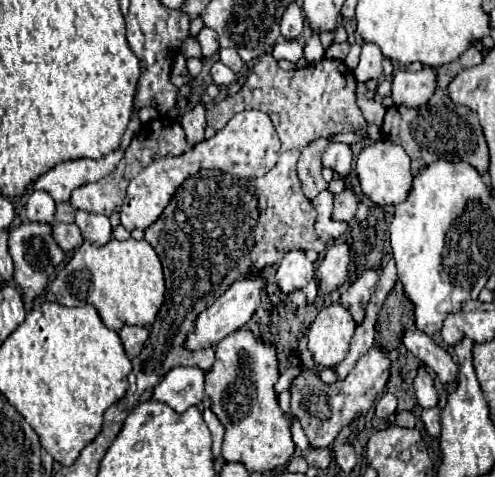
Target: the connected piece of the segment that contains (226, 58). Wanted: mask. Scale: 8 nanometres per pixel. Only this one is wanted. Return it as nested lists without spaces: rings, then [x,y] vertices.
[[[232,47],[220,49],[220,61],[222,61],[224,65],[228,65],[234,73],[238,73],[238,71],[242,69],[242,65],[244,65],[244,61],[240,59],[240,55],[238,55],[236,49],[232,49]]]

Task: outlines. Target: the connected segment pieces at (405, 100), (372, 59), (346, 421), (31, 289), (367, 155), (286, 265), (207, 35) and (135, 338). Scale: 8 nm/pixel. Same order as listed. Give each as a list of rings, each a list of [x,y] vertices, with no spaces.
[[[424,67],[420,71],[400,69],[392,79],[392,99],[396,105],[418,107],[424,105],[436,89],[436,71]]]
[[[364,43],[362,53],[360,53],[360,63],[354,69],[354,75],[360,83],[366,83],[370,79],[378,79],[382,75],[382,53],[378,45],[374,43]]]
[[[372,345],[372,349],[362,355],[352,373],[344,381],[336,381],[334,385],[326,385],[318,373],[304,369],[290,383],[292,403],[290,409],[302,423],[302,429],[312,447],[328,447],[342,427],[350,425],[354,417],[366,413],[380,393],[386,389],[386,381],[390,377],[392,361],[380,345]]]
[[[26,221],[18,227],[14,227],[10,231],[8,247],[10,247],[10,255],[14,259],[14,283],[22,289],[22,295],[26,299],[38,297],[50,279],[48,275],[52,275],[56,271],[56,267],[64,261],[64,251],[56,245],[56,241],[52,237],[52,223]]]
[[[370,141],[368,145],[364,145],[356,159],[356,173],[360,179],[362,193],[376,205],[396,205],[404,201],[408,189],[412,187],[408,155],[404,153],[404,149],[400,149],[400,145],[392,145],[388,141]]]
[[[294,249],[288,251],[278,267],[276,279],[282,293],[292,293],[294,289],[302,289],[314,277],[314,265],[306,259],[304,251]]]
[[[204,27],[202,31],[200,31],[200,35],[198,35],[198,39],[200,39],[200,47],[202,47],[202,55],[204,57],[212,57],[220,47],[218,47],[218,37],[216,37],[216,33],[212,31],[212,29],[208,29],[208,27]]]
[[[124,325],[120,331],[118,331],[120,339],[122,339],[122,345],[124,345],[124,351],[130,359],[138,357],[140,351],[144,349],[144,343],[148,339],[148,329],[146,327],[132,327],[132,325]]]

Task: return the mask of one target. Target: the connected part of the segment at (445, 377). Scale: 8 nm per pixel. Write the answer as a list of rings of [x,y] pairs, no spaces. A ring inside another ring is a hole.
[[[406,331],[402,337],[402,343],[406,345],[408,351],[412,351],[426,367],[434,369],[434,373],[438,375],[438,379],[442,383],[450,383],[458,377],[458,367],[452,361],[450,353],[436,345],[432,341],[432,337],[428,337],[424,331]]]

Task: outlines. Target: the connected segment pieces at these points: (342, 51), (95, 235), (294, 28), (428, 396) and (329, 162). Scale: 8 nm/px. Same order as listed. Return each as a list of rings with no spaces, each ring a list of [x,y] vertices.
[[[340,43],[340,45],[330,45],[326,49],[326,57],[328,59],[338,59],[338,61],[344,61],[348,55],[348,43]]]
[[[78,211],[76,213],[76,225],[84,233],[84,239],[96,245],[104,245],[112,239],[110,235],[110,221],[106,215],[98,213],[88,213],[88,211]]]
[[[290,3],[282,15],[282,21],[280,21],[280,29],[282,29],[282,35],[286,39],[296,39],[300,33],[302,33],[302,27],[304,27],[304,17],[302,17],[302,9],[296,5],[296,3]]]
[[[420,365],[420,369],[418,369],[418,377],[414,379],[414,389],[416,389],[418,405],[422,409],[434,409],[438,405],[438,393],[436,393],[434,381],[428,375],[428,371],[424,369],[424,365]]]
[[[330,143],[322,153],[322,167],[332,169],[340,177],[346,177],[350,173],[350,165],[352,165],[352,151],[348,145]]]

